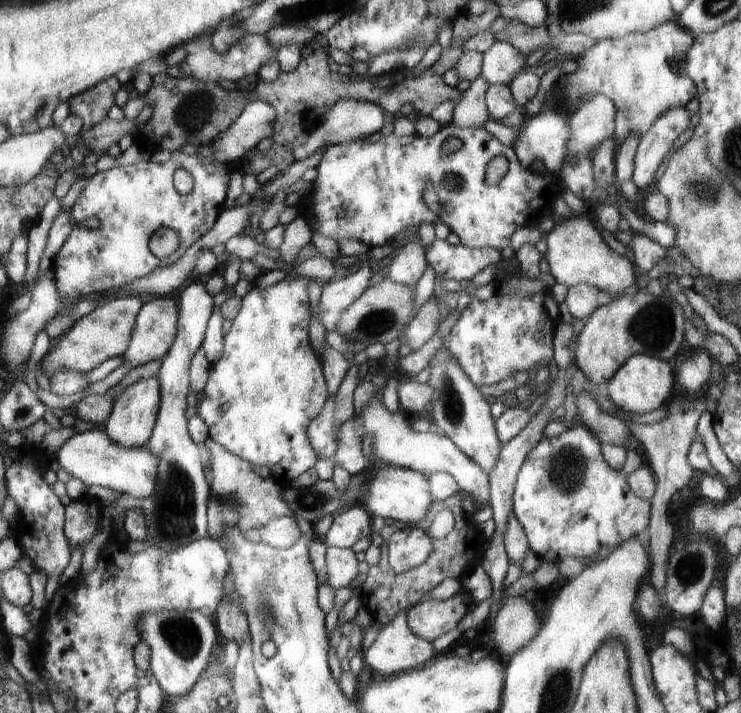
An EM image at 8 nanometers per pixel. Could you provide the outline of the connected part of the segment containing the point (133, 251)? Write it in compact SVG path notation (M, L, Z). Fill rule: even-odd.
M212 142L210 145L199 148L197 153L191 155L174 151L172 158L165 163L142 160L133 165L121 165L107 171L92 173L91 180L72 210L78 224L53 261L52 268L56 273L60 294L63 297L78 298L78 296L85 294L94 294L94 292L108 292L108 290L123 287L135 280L150 276L157 268L177 263L186 254L188 248L193 247L206 232L210 232L219 214L224 210L224 204L228 201L229 188L232 186L234 172L232 167L236 166L238 171L245 172L246 155L228 163L221 163L217 159L218 156L225 153L225 149L224 146L221 147ZM202 159L214 164L216 170L212 174L206 173L206 166ZM180 168L190 172L195 180L193 191L188 195L180 194L178 188L174 186L176 172ZM168 227L180 232L183 243L182 248L176 254L162 260L154 254L150 248L150 242L160 228Z

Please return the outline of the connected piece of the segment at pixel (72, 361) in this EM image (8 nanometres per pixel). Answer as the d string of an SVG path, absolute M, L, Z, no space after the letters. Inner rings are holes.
M122 297L108 301L104 306L78 322L62 338L60 344L48 352L41 360L44 370L54 374L60 368L67 366L86 373L98 368L98 366L102 366L110 358L126 356L138 324L138 315L144 307L145 302L140 297Z

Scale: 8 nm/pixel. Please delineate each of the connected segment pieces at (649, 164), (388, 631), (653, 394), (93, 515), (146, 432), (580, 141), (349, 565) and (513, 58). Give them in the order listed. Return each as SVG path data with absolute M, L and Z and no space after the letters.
M686 106L666 111L653 126L641 136L635 154L635 169L632 178L639 190L645 191L657 176L656 170L664 156L672 150L672 144L688 129L691 116Z
M399 612L394 620L387 625L377 624L380 634L369 649L362 651L365 663L370 666L376 676L392 678L400 673L405 673L420 668L437 654L433 644L414 634L409 628L408 616L405 612Z
M632 355L609 380L604 391L610 396L614 405L624 413L646 414L660 408L670 398L672 388L674 388L674 374L664 360L646 355Z
M90 496L67 502L65 531L74 549L80 546L84 551L100 532L100 522L107 506L104 501Z
M159 376L142 379L128 387L116 399L112 416L108 419L106 431L122 446L129 449L144 449L149 447L157 422L161 414L162 385Z
M594 95L593 99L574 107L570 114L571 134L568 141L568 153L565 162L561 165L560 176L564 184L585 202L592 200L595 188L591 152L602 140L614 136L616 113L617 108L612 100L604 95Z
M327 547L325 565L330 586L334 590L349 586L360 572L358 563L352 549Z
M494 41L489 49L482 50L481 76L489 84L509 85L512 79L530 68L532 58L518 50L509 41Z

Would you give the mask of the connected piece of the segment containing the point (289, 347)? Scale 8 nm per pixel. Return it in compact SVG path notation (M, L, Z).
M295 274L260 288L256 285L260 275L252 280L251 290L241 298L240 312L232 320L231 331L223 338L222 356L209 369L203 390L206 398L199 406L198 414L202 415L206 435L231 453L250 461L254 467L268 466L289 483L312 468L319 459L309 443L308 426L329 399L329 386L322 370L322 352L315 351L309 339L311 305L308 287L317 280Z

